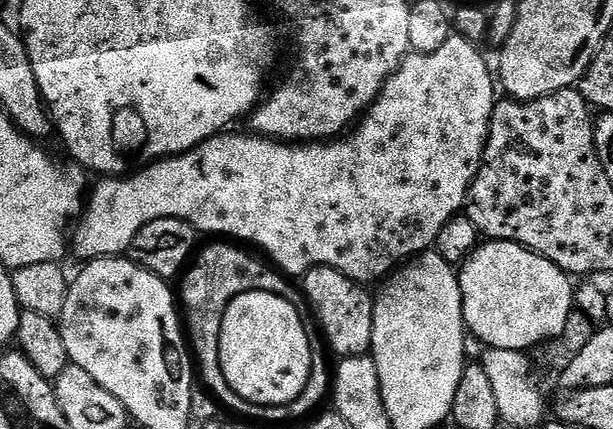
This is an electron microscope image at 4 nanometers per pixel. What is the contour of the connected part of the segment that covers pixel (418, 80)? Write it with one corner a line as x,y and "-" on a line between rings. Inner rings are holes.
452,34
451,37
446,41
446,45
442,45
442,49
434,49
434,53
426,53
425,55
417,55
415,53
409,53
404,60
400,63
399,69
386,81
386,85
382,89
382,93
376,100
372,103
371,107
364,112
362,118
355,124
354,129
349,130
347,134
343,137
337,137
331,141
313,141
310,143
286,143
278,139
266,139
262,135
253,135
251,133
245,133
245,135
228,135
232,133
221,133
208,139
205,143
200,143
194,149
190,149
186,153
181,155
171,155
168,159
158,159
155,163
149,163
147,167
142,167
138,171
132,172
130,175
125,175
123,177
104,177
99,181
100,184
92,191
92,196
89,194
86,199
86,206
83,208
82,214
78,220
78,226
75,228
74,234
70,239
70,247
76,255
80,258
80,261
91,261
93,259
111,259
113,257
120,257
127,252
128,246
134,241
134,237
138,237
138,233
146,225
150,225
150,221
158,221
159,219
184,219
189,225
196,228
197,232
203,233
204,231
208,235
233,235
236,239
245,239
248,243
257,243
262,250
265,251
267,258
271,260
273,264
285,276
303,277
308,270
312,267
333,267
338,269
346,277
350,277
354,282
361,285
372,285
372,282
377,279
377,281
383,280
385,277
392,274
393,271
397,270
401,266
402,261
411,260
413,257
429,250
435,244
438,233
442,233
442,225
446,225
446,221
450,221
450,217
461,214
465,210
468,201
468,190
470,185
474,181
474,177
478,173
480,168
480,163
484,159
484,146
488,143
488,130
490,130
490,121
492,120
492,110
496,108
498,102
498,87
494,82
494,71
488,68
488,63
486,60
480,56
481,48
477,44
466,41
463,37
458,34

